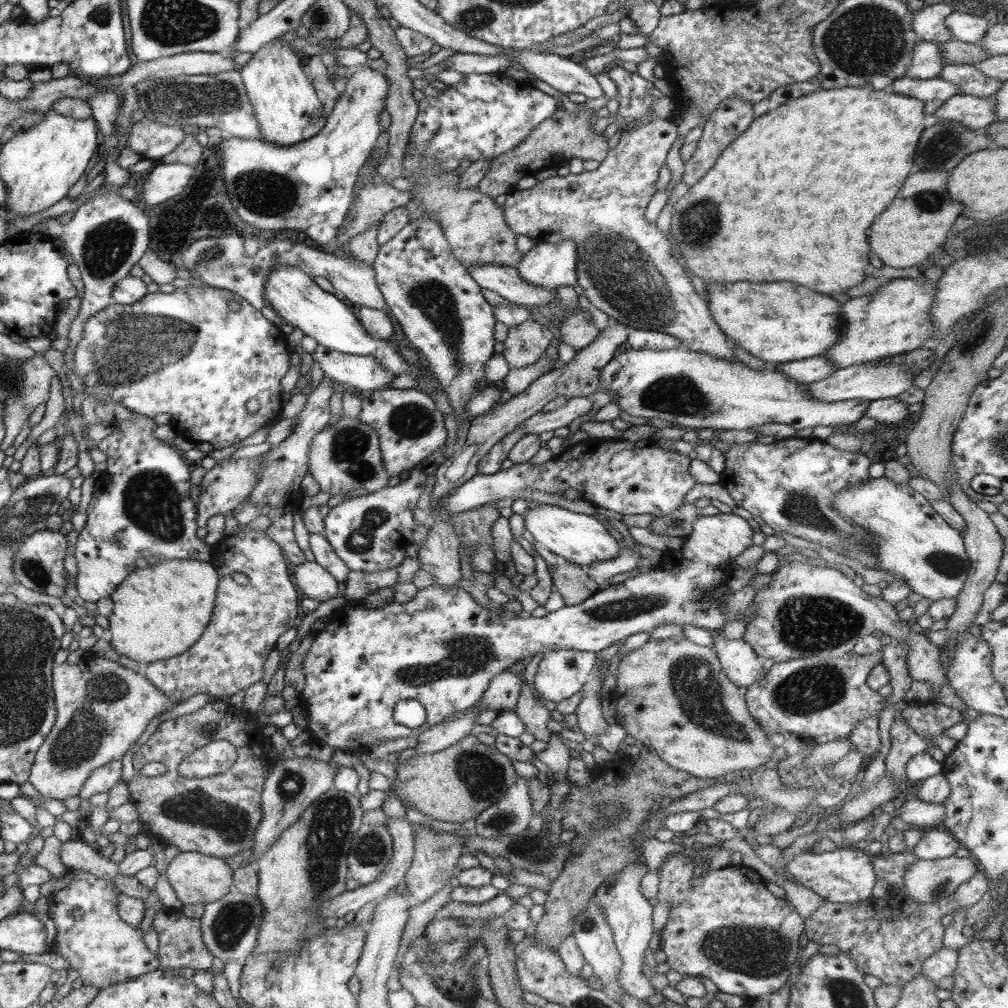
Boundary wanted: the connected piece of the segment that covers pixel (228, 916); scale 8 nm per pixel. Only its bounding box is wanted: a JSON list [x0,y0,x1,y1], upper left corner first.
[199,890,263,966]

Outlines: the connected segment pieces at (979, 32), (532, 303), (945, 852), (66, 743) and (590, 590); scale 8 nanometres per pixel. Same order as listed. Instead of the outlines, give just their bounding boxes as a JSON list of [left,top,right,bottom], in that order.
[[945,11,991,44],[468,263,555,310],[910,827,961,860],[27,654,176,801],[549,562,603,605]]

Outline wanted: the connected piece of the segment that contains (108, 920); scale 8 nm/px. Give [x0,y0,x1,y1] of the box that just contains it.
[47,868,160,990]

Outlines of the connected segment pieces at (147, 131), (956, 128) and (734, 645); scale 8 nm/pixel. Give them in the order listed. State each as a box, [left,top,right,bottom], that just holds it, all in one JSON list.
[[126,117,186,161],[914,121,997,172],[711,630,766,689]]

